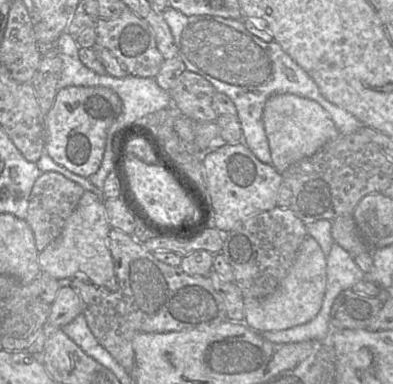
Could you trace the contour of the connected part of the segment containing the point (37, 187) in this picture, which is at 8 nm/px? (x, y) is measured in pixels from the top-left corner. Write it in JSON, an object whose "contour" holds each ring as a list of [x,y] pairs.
{"contour":[[[43,173],[35,181],[28,198],[27,213],[24,219],[34,233],[35,245],[39,252],[61,234],[84,192],[83,187],[59,173]]]}

